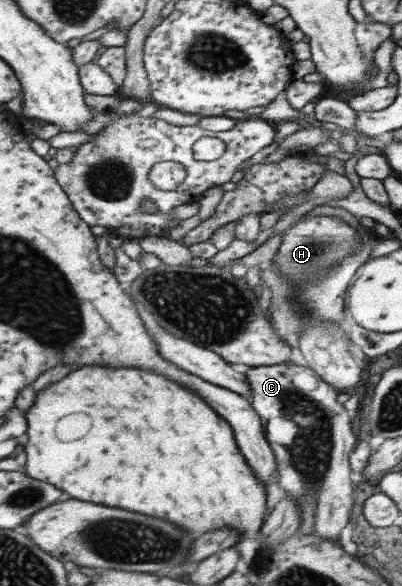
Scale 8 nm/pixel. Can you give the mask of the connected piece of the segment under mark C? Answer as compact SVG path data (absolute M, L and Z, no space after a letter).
M283 363L271 366L250 367L245 373L253 408L265 423L265 432L276 459L278 486L283 488L286 496L294 500L298 510L299 526L296 532L316 533L325 540L337 541L341 528L347 524L353 506L353 472L348 463L349 453L359 437L351 429L355 426L342 404L336 401L336 392L325 384L315 371L309 367Z

